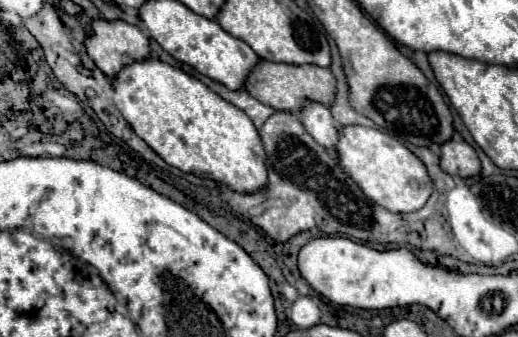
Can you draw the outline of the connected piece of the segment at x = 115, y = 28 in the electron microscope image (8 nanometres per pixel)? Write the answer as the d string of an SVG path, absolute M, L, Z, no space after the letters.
M94 18L90 26L92 34L86 40L86 52L106 76L114 76L128 62L150 56L148 36L144 36L144 32L138 26L132 26L124 20L104 20L104 18Z

